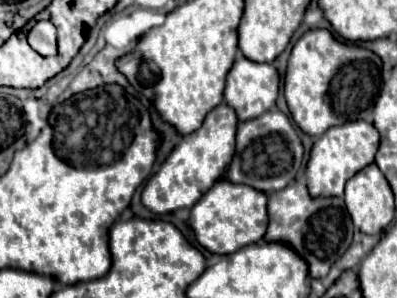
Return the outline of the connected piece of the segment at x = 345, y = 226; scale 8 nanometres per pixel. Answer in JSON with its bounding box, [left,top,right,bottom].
[265,181,353,277]

